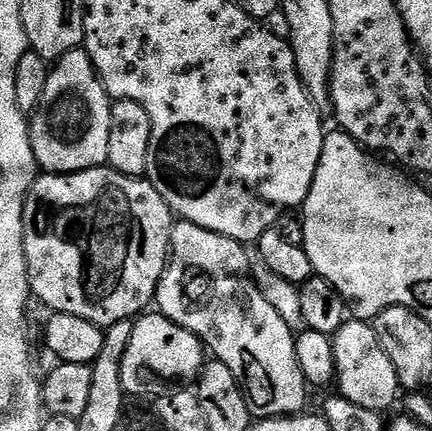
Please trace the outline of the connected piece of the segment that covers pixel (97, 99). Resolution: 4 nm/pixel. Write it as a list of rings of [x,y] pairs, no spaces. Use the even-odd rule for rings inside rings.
[[[83,48],[55,62],[48,70],[46,91],[42,91],[42,99],[28,123],[37,166],[44,173],[77,173],[107,166],[113,104]]]

